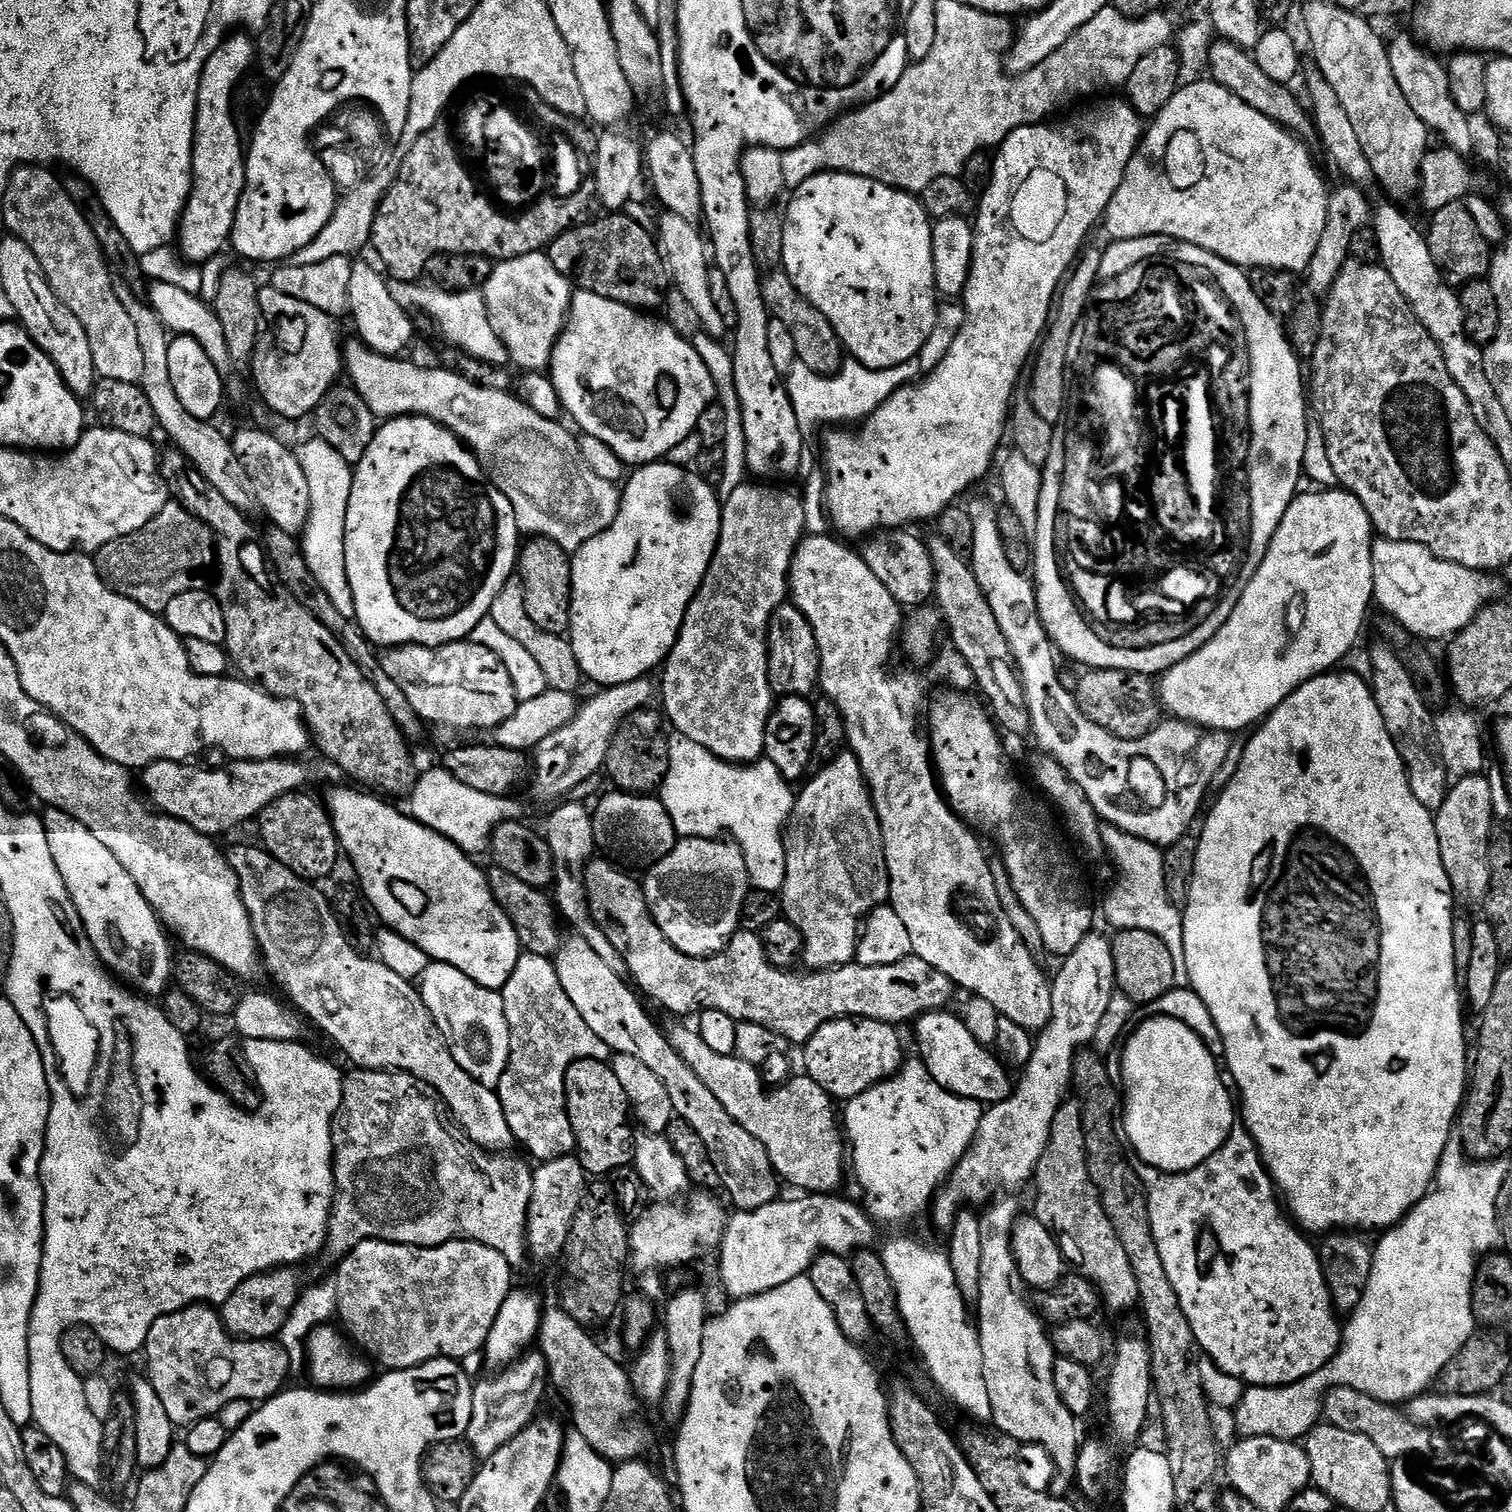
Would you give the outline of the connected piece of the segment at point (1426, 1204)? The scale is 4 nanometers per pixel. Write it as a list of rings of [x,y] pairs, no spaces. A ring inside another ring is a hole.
[[[1449,1139],[1446,1150],[1440,1159],[1440,1168],[1436,1172],[1436,1179],[1432,1191],[1428,1192],[1422,1202],[1418,1202],[1413,1208],[1401,1218],[1400,1222],[1387,1229],[1383,1233],[1384,1236],[1380,1241],[1375,1241],[1374,1251],[1372,1253],[1372,1269],[1370,1270],[1370,1278],[1366,1290],[1362,1294],[1362,1302],[1358,1302],[1358,1306],[1347,1317],[1346,1323],[1342,1328],[1340,1337],[1340,1348],[1334,1354],[1334,1358],[1330,1358],[1330,1362],[1326,1362],[1326,1366],[1322,1366],[1322,1370],[1318,1370],[1314,1374],[1310,1374],[1305,1380],[1299,1380],[1293,1384],[1282,1384],[1278,1388],[1257,1388],[1249,1387],[1245,1391],[1244,1396],[1240,1399],[1239,1404],[1234,1409],[1236,1415],[1236,1424],[1240,1427],[1239,1435],[1246,1436],[1272,1436],[1276,1440],[1294,1440],[1299,1441],[1301,1438],[1307,1437],[1308,1433],[1321,1423],[1322,1409],[1324,1407],[1324,1395],[1332,1388],[1349,1388],[1350,1390],[1358,1390],[1362,1394],[1366,1394],[1370,1398],[1380,1400],[1384,1404],[1393,1406],[1407,1405],[1408,1401],[1413,1400],[1416,1396],[1425,1395],[1429,1391],[1431,1384],[1435,1385],[1444,1367],[1452,1361],[1459,1352],[1463,1352],[1464,1343],[1472,1339],[1477,1331],[1478,1325],[1474,1314],[1472,1313],[1472,1283],[1476,1277],[1476,1266],[1478,1258],[1483,1258],[1497,1251],[1498,1245],[1501,1243],[1500,1238],[1500,1219],[1498,1218],[1498,1194],[1502,1190],[1502,1182],[1506,1182],[1506,1174],[1510,1170],[1510,1164],[1507,1159],[1498,1160],[1473,1160],[1468,1153],[1464,1151],[1463,1144],[1459,1139]]]

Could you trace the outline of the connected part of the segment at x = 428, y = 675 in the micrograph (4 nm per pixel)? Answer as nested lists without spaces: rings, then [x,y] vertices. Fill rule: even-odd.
[[[471,642],[444,644],[441,648],[423,648],[421,644],[405,644],[403,648],[385,651],[382,663],[386,674],[398,682],[402,694],[410,700],[410,705],[420,715],[420,719],[429,725],[441,724],[444,728],[457,728],[460,732],[484,732],[495,730],[506,718],[514,714],[518,703],[514,694],[514,686],[510,682],[510,674],[506,666],[486,646],[478,646]]]

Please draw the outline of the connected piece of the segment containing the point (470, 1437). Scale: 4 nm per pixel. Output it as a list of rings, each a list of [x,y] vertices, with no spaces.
[[[532,1350],[525,1353],[515,1364],[505,1367],[498,1376],[479,1379],[472,1391],[470,1424],[464,1437],[475,1455],[482,1460],[497,1453],[508,1441],[512,1441],[518,1434],[531,1427],[533,1420],[539,1415],[538,1408],[542,1402],[545,1390],[548,1390],[547,1360],[539,1351]]]

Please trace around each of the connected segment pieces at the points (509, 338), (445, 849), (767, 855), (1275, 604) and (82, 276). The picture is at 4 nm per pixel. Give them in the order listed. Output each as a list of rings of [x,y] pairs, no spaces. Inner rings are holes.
[[[543,251],[531,252],[522,258],[514,258],[513,260],[501,260],[495,265],[490,274],[490,278],[485,282],[482,289],[482,295],[485,298],[486,310],[489,314],[490,326],[497,332],[498,338],[505,344],[506,350],[509,352],[509,358],[513,365],[517,364],[520,368],[525,368],[525,373],[543,373],[545,369],[551,365],[552,351],[556,348],[556,344],[560,340],[560,335],[564,333],[564,325],[568,323],[568,308],[572,304],[574,295],[574,284],[565,273],[554,270],[554,262],[550,262],[550,258]]]
[[[336,786],[329,791],[332,793],[328,796],[328,804],[326,800],[326,808],[343,855],[352,863],[364,887],[363,899],[378,920],[380,915],[379,923],[424,951],[429,961],[454,966],[478,986],[500,992],[506,982],[510,982],[510,974],[514,974],[514,966],[518,966],[522,949],[518,930],[514,930],[514,924],[490,890],[488,872],[480,869],[471,855],[442,834],[428,829],[411,815],[403,812],[403,816],[398,809],[383,804],[388,802],[379,795],[344,787]]]
[[[679,734],[673,735],[668,744],[669,772],[658,789],[658,798],[666,806],[666,814],[670,814],[670,822],[674,822],[677,837],[711,840],[727,834],[746,858],[751,887],[758,892],[783,893],[784,830],[797,797],[793,785],[778,774],[778,766],[767,758],[751,764],[729,764]]]
[[[1311,491],[1297,495],[1286,510],[1254,578],[1244,587],[1242,598],[1218,634],[1159,677],[1158,700],[1169,717],[1213,732],[1237,734],[1243,728],[1251,729],[1303,684],[1333,671],[1355,646],[1368,607],[1374,604],[1372,519],[1353,492]]]
[[[25,164],[12,172],[6,198],[2,202],[4,224],[11,235],[17,236],[26,242],[26,246],[30,246],[30,250],[34,250],[34,258],[42,262],[42,270],[46,270],[46,278],[54,294],[74,314],[74,318],[86,326],[97,377],[100,380],[139,384],[142,378],[142,346],[138,346],[138,330],[134,330],[130,314],[126,314],[122,302],[118,302],[114,272],[100,249],[98,238],[94,238],[94,230],[90,230],[86,218],[82,218],[78,206],[74,206],[70,194],[64,188],[63,179],[52,172],[55,171],[35,164]]]

